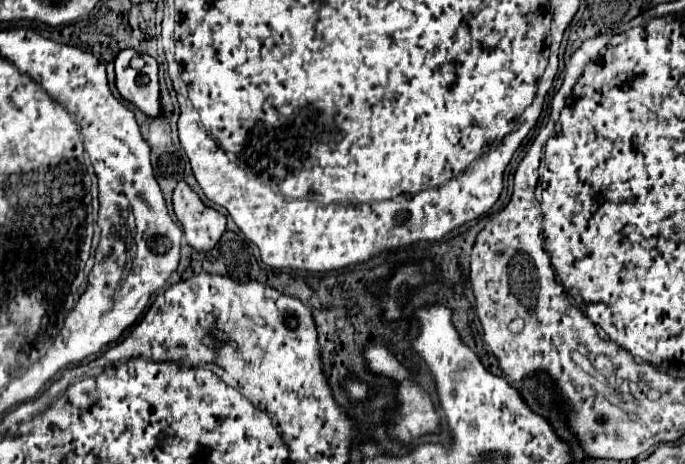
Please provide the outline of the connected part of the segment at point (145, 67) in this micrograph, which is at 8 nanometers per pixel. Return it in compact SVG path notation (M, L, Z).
M133 49L121 51L115 59L117 91L147 117L159 117L163 113L157 73L157 61L149 55L139 55Z

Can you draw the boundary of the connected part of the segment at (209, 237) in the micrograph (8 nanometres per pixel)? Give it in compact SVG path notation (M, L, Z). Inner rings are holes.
M179 181L179 185L173 191L173 211L185 231L187 243L197 251L211 251L219 243L221 235L225 233L225 217L221 213L217 213L215 209L207 207L185 181Z

